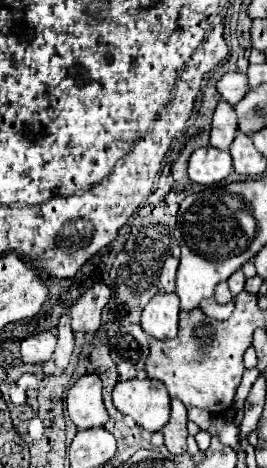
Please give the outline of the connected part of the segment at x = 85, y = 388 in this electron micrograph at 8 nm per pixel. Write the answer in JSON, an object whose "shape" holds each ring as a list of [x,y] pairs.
{"shape":[[[96,374],[78,378],[78,382],[66,392],[66,410],[78,430],[104,426],[108,412],[102,402],[102,380]]]}

